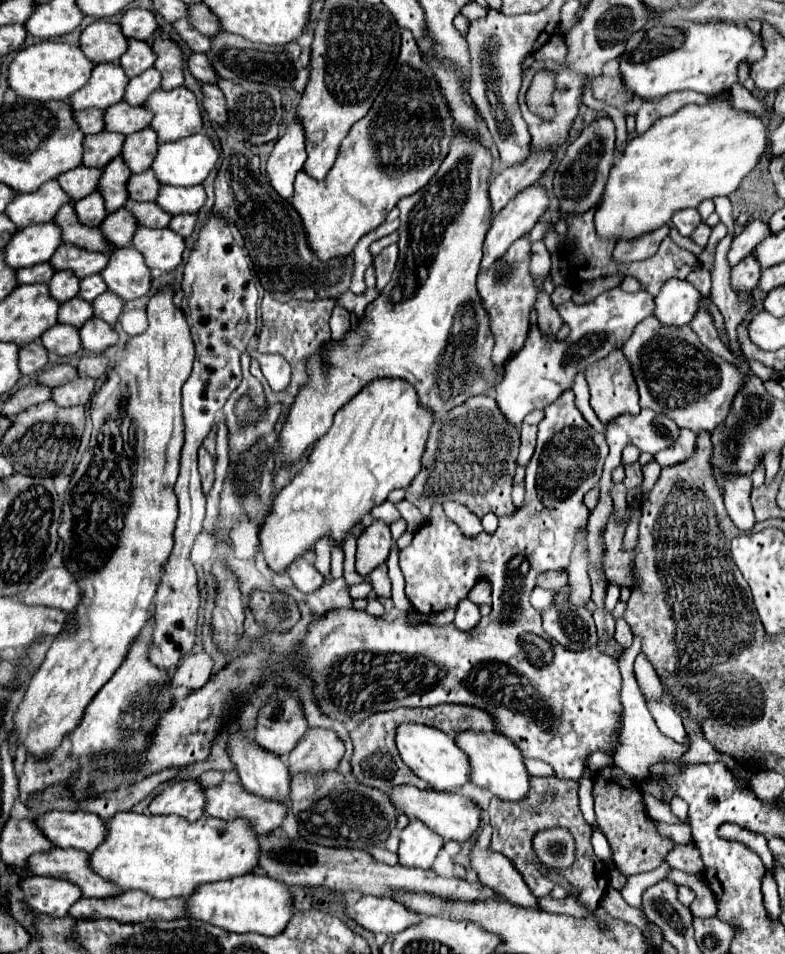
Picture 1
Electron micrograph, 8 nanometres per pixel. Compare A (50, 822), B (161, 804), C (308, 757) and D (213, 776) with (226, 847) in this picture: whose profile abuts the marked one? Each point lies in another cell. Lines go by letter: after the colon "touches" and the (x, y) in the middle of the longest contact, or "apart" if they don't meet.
A: touches (104, 838)
B: touches (177, 815)
C: apart
D: apart

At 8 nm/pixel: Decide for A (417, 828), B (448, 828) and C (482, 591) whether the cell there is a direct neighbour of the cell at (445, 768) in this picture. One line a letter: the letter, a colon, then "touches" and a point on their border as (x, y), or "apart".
A: apart
B: touches (436, 790)
C: apart

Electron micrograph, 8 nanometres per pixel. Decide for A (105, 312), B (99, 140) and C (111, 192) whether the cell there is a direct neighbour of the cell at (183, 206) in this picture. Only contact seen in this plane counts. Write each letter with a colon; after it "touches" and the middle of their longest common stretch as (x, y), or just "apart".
A: apart
B: apart
C: apart

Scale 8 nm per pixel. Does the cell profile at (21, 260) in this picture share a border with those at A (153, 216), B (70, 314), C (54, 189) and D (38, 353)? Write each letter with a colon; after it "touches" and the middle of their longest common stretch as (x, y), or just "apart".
A: apart
B: apart
C: touches (35, 223)
D: apart

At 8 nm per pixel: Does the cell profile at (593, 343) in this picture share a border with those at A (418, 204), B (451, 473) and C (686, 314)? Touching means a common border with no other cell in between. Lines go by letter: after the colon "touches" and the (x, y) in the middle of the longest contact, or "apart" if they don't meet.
A: touches (502, 376)
B: touches (503, 414)
C: touches (653, 306)

